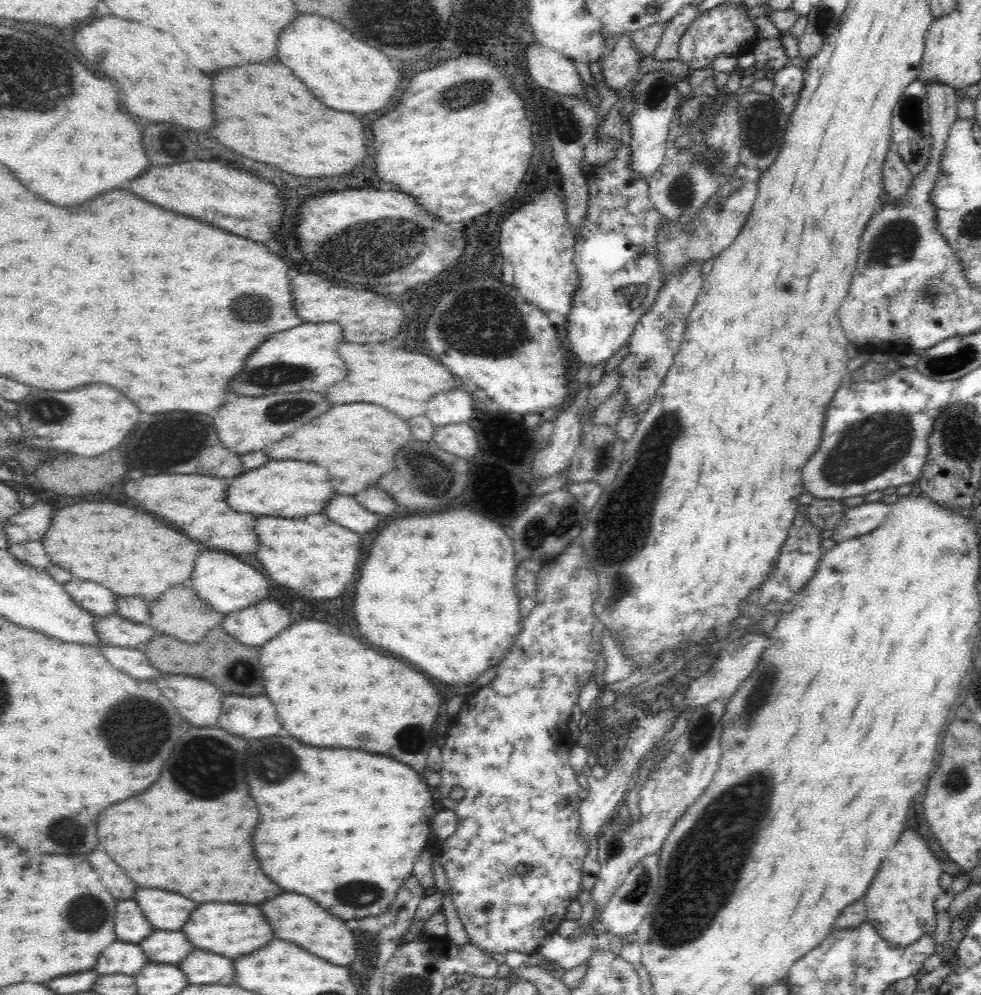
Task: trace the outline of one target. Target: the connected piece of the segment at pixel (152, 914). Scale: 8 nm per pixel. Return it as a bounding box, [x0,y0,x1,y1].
[134,888,196,931]

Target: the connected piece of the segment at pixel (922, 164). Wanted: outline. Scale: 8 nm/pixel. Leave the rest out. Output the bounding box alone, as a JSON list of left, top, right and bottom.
[891,81,932,178]

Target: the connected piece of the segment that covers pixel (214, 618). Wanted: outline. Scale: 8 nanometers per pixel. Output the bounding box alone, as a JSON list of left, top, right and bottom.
[147,586,225,642]

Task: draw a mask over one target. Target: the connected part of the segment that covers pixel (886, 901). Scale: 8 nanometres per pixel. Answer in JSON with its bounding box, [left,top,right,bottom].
[864,828,943,947]

